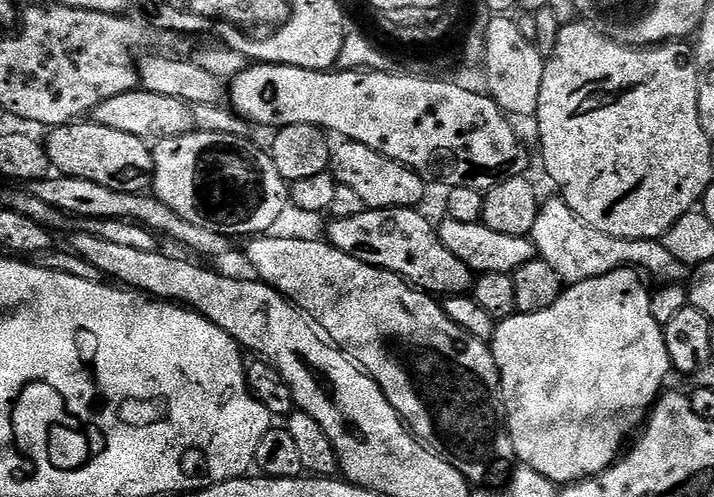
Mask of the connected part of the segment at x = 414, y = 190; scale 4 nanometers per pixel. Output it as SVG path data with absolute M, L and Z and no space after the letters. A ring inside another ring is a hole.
M344 140L337 148L335 145L331 149L330 171L337 184L350 186L350 190L362 198L365 209L410 208L419 205L426 188L425 181L421 180L418 173L378 154L378 150L370 150L370 146L362 146L353 140Z

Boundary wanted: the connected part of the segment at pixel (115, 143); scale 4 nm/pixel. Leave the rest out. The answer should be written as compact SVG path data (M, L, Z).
M73 122L61 124L47 135L48 163L61 176L86 178L89 182L98 182L123 192L135 192L149 183L152 148L134 134L122 134L122 130L110 130L110 126L91 122Z

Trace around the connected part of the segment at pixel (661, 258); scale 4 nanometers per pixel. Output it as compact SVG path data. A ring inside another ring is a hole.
M559 198L548 200L545 204L543 201L539 205L530 239L536 246L539 259L544 260L550 270L554 270L554 274L568 286L610 274L619 268L664 276L660 278L676 278L682 272L682 265L670 256L660 240L627 240L602 234L602 230L594 230L594 226L582 222L582 218L578 218L574 210L570 210L570 206L566 206L566 202Z

